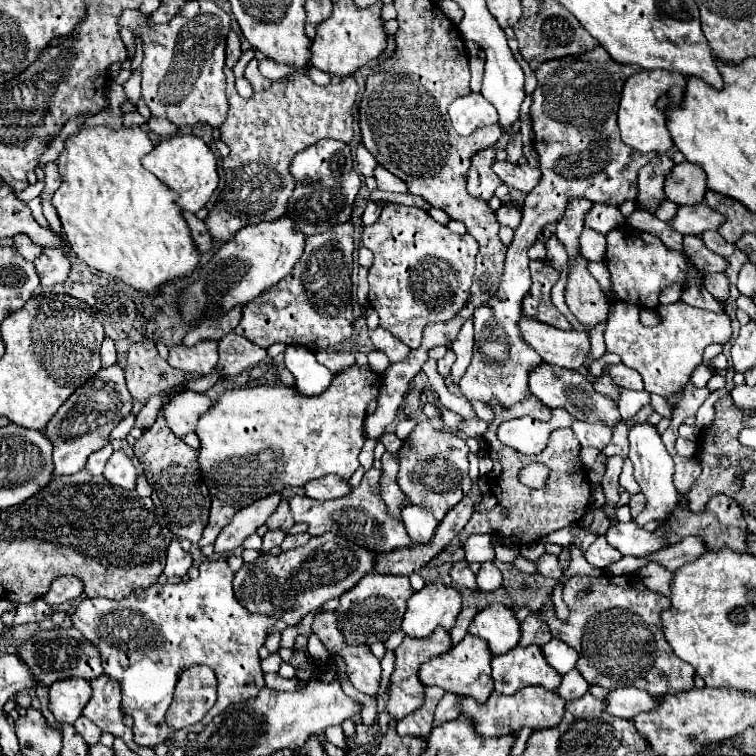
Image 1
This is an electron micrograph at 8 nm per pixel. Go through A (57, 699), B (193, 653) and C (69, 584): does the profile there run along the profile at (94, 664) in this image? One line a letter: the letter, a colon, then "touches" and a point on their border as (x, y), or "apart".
A: touches (70, 677)
B: touches (94, 644)
C: apart

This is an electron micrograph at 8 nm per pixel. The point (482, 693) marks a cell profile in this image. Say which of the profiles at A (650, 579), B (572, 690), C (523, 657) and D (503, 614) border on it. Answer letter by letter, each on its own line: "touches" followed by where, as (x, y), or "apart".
A: apart
B: apart
C: touches (491, 673)
D: touches (484, 640)

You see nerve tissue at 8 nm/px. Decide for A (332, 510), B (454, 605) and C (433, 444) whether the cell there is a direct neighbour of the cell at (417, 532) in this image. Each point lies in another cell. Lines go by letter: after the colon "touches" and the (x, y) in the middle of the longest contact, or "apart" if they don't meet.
A: touches (405, 530)
B: apart
C: touches (428, 508)

